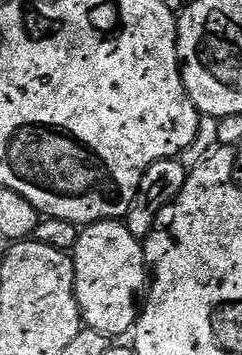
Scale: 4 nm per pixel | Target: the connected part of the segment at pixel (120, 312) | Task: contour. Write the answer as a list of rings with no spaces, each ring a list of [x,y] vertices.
[[[120,220],[94,221],[78,232],[77,246],[72,249],[71,256],[75,267],[75,295],[81,308],[84,328],[99,331],[111,339],[117,339],[124,333],[126,336],[137,323],[139,298],[147,285],[147,258],[142,242],[131,235],[129,228]]]

